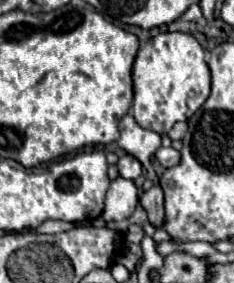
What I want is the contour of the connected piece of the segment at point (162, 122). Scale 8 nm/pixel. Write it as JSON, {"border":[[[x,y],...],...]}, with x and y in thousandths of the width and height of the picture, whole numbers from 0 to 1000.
{"border":[[[684,117],[632,138],[573,208],[564,293],[564,406],[581,435],[684,477],[718,470],[744,435],[803,428],[889,350],[897,244],[872,216],[863,159],[803,117]]]}

